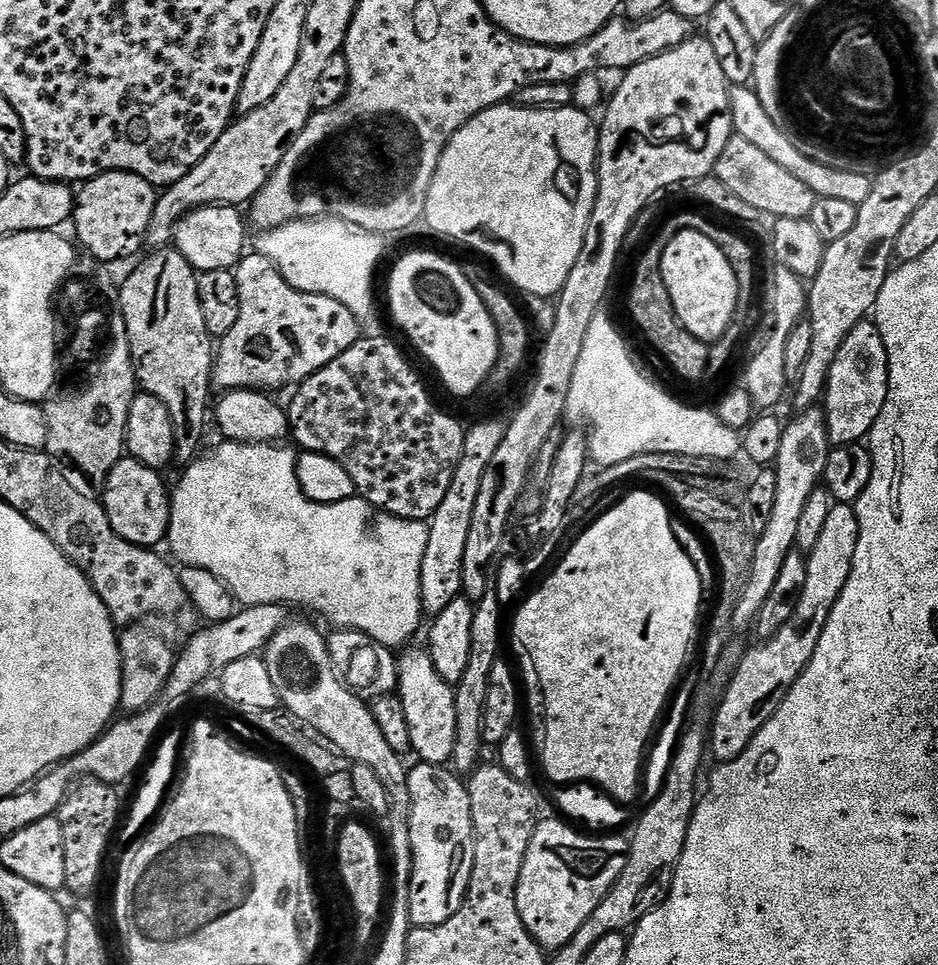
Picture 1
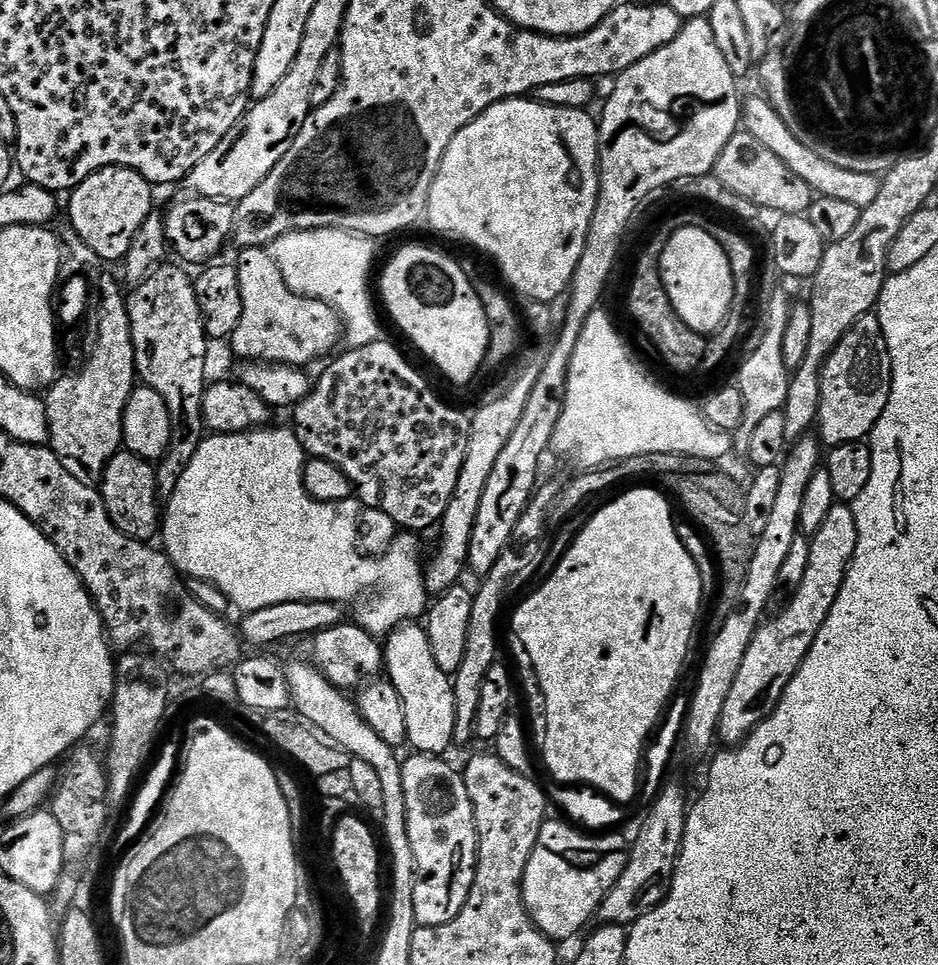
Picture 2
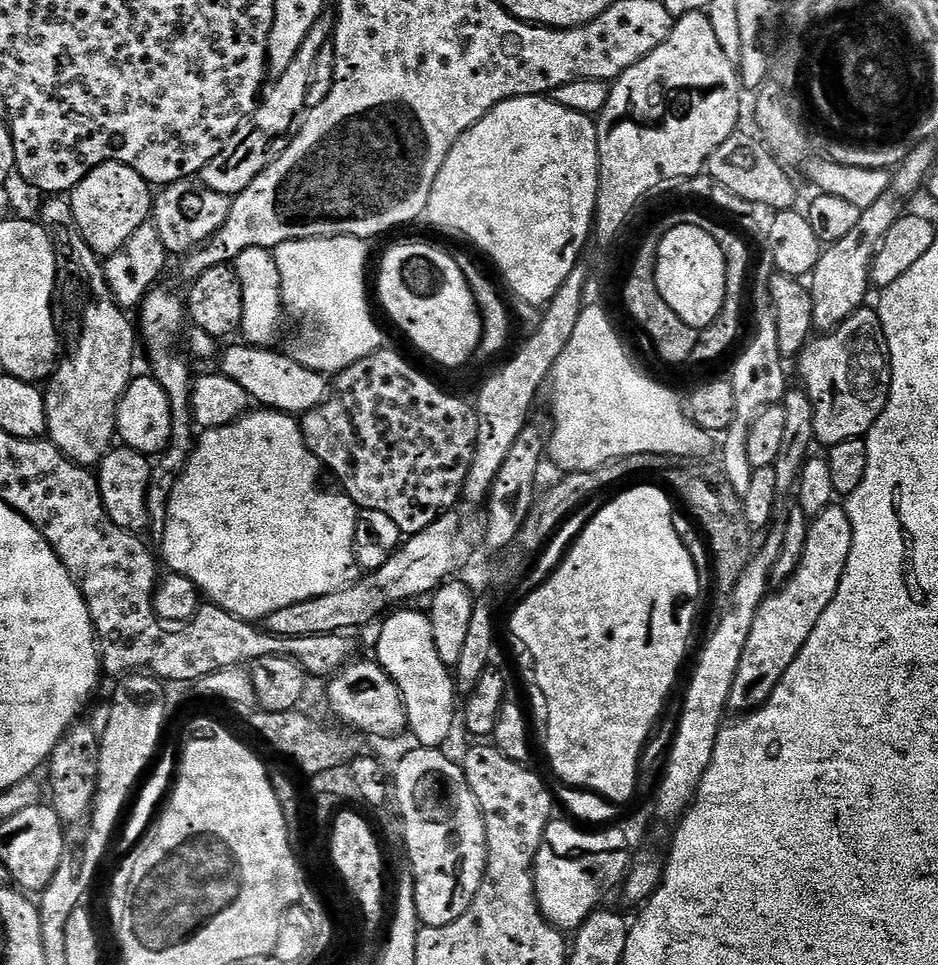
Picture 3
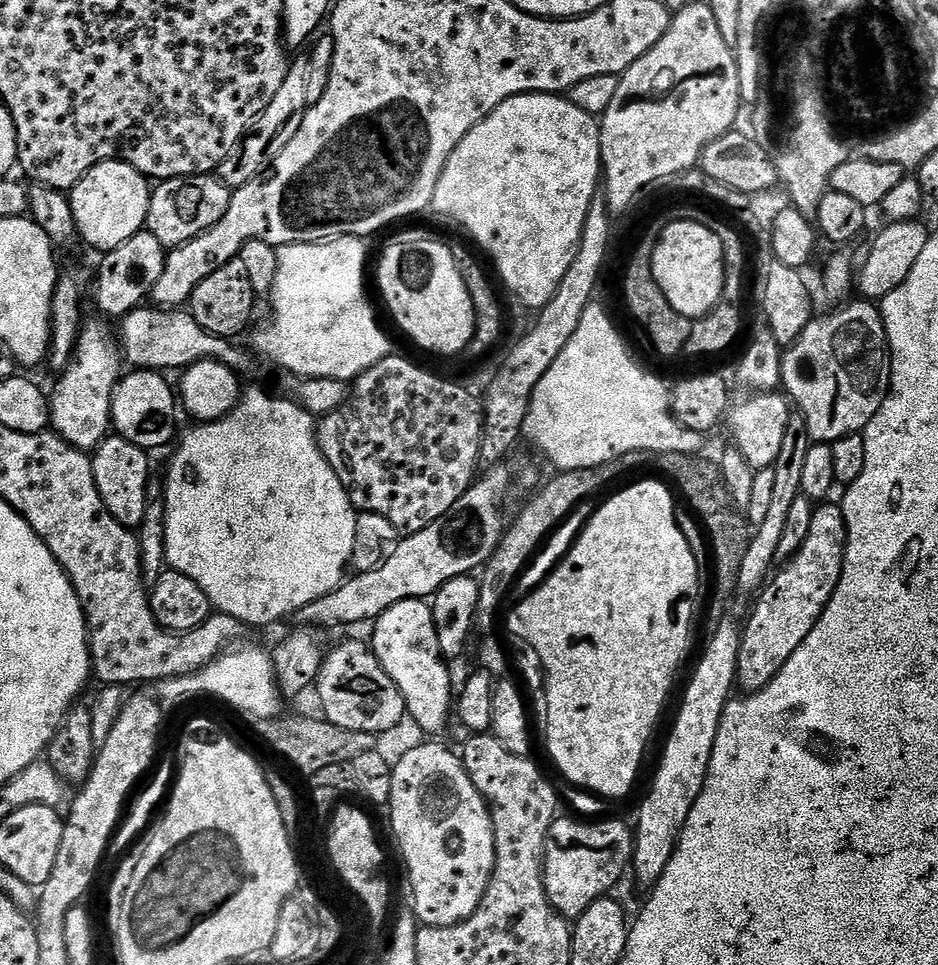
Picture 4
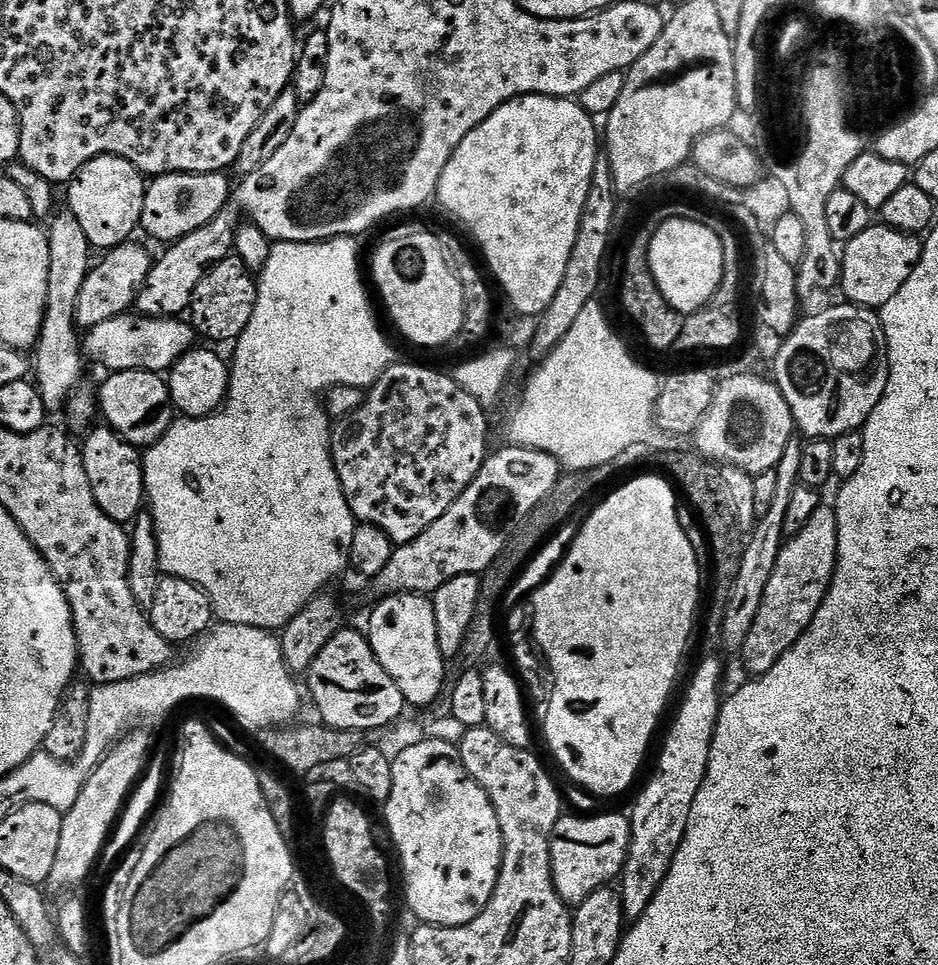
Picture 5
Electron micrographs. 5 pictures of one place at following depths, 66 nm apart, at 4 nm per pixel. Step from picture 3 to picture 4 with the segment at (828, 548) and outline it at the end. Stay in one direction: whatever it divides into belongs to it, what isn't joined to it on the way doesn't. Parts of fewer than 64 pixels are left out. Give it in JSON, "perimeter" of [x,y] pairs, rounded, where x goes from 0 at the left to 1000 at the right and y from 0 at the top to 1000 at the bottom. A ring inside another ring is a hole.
{"perimeter":[[[875,521],[867,530],[864,551],[854,568],[805,619],[806,627],[797,638],[797,648],[794,646],[789,656],[785,709],[790,718],[801,719],[812,715],[827,702],[829,694],[838,690],[842,678],[846,678],[846,674],[855,669],[859,657],[868,653],[876,632],[881,632],[893,607],[904,550],[899,525],[894,521],[885,521]]]}

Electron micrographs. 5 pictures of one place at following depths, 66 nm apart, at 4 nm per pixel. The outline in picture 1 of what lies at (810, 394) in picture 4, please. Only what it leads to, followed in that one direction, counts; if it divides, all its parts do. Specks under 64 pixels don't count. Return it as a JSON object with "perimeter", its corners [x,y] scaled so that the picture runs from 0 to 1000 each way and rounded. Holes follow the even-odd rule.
{"perimeter":[[[930,334],[910,338],[910,342],[902,346],[898,363],[893,363],[893,371],[889,371],[889,379],[885,379],[883,398],[878,402],[876,422],[884,461],[918,459],[930,447],[932,437],[936,437],[940,421],[945,421],[946,403],[947,372],[940,346]]]}

